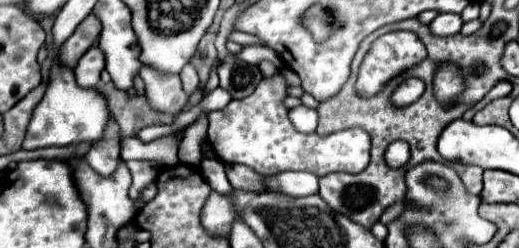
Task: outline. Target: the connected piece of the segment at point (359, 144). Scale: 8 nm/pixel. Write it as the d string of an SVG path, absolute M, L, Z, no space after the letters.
M279 70L271 78L263 78L255 92L243 100L231 100L223 110L211 112L207 142L213 146L213 152L221 162L245 164L257 170L263 176L287 172L287 170L305 170L317 176L331 172L363 172L369 164L371 136L363 128L339 130L327 136L303 134L297 132L287 116L287 106L283 104L287 96L287 80Z

